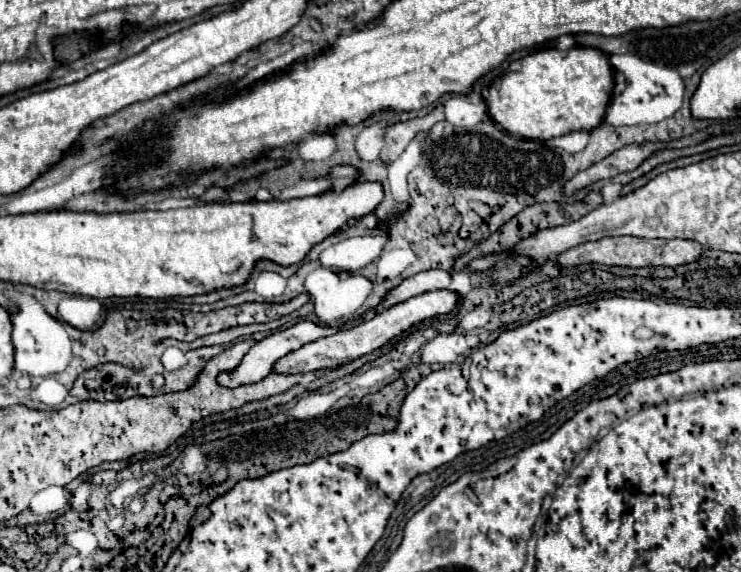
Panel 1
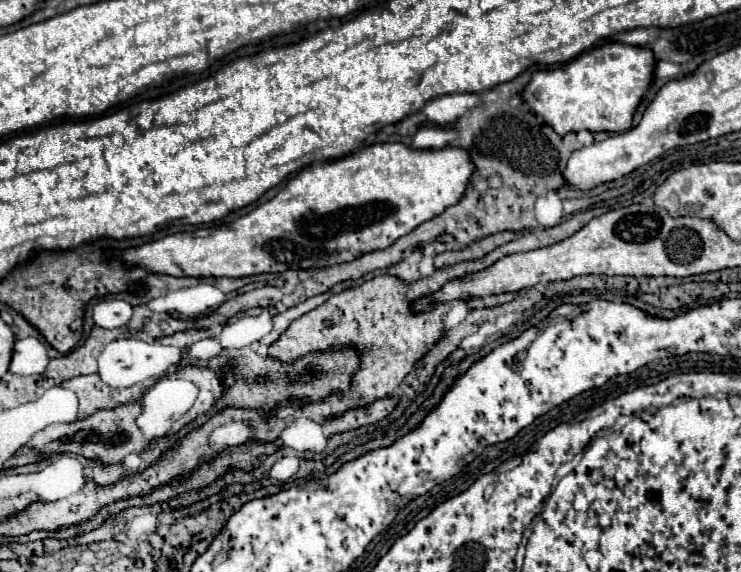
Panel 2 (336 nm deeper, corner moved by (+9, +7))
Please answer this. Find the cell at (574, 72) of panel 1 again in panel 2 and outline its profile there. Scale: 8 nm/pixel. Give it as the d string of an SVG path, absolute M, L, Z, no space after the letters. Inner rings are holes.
M608 42L586 50L566 66L534 72L522 96L532 112L544 116L558 134L568 132L624 132L632 126L634 112L654 80L654 52L650 48Z

